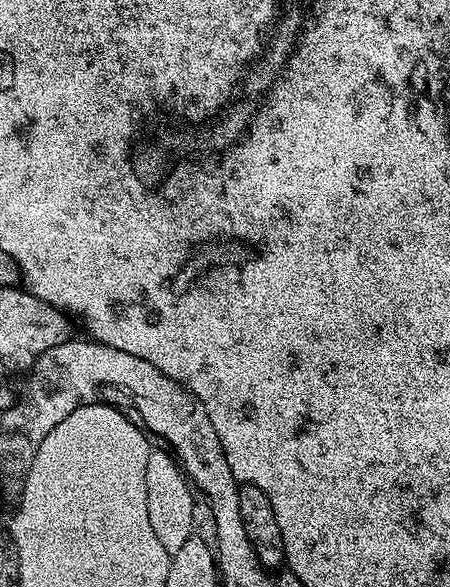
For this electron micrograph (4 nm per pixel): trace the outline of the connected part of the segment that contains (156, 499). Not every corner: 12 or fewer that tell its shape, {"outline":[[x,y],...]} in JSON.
{"outline":[[139,420],[146,440],[142,504],[154,540],[182,550],[204,536],[197,488],[173,443]]}

